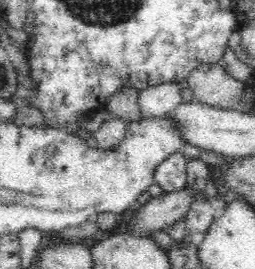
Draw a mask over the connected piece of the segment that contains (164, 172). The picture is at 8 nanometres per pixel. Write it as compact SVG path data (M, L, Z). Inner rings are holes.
M181 148L169 154L155 168L153 182L158 183L165 192L180 192L187 188L186 158Z

